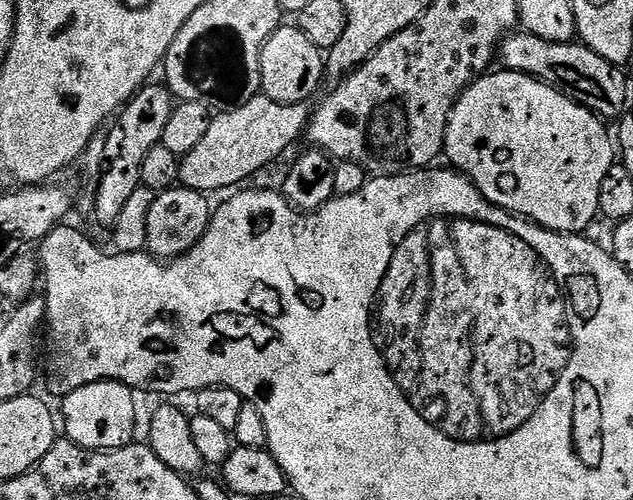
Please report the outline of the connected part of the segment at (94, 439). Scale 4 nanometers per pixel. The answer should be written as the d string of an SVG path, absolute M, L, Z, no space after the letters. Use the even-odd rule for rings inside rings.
M102 380L81 386L81 390L73 390L73 394L61 400L61 428L67 431L64 432L66 439L92 452L110 452L113 448L123 448L132 443L134 436L131 435L135 432L135 396L136 393L120 380Z

